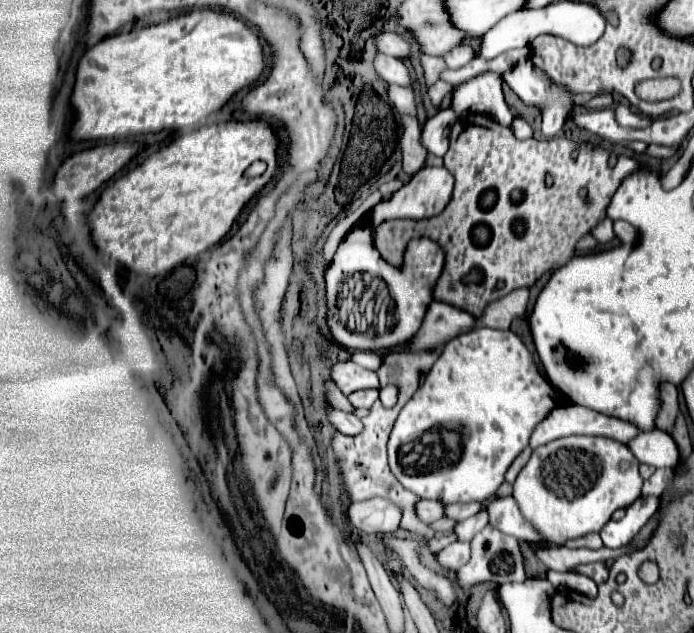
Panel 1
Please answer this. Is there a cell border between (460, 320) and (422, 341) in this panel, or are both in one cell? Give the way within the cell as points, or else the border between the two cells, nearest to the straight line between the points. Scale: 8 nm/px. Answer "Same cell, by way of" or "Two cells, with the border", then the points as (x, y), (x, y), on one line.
Same cell, by way of (452, 323)

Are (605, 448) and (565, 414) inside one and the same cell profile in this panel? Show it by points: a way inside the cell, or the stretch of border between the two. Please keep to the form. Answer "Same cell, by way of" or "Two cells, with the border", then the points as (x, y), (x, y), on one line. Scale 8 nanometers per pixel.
Two cells, with the border (533, 450), (542, 447), (542, 445), (547, 445), (556, 439), (576, 435), (609, 437), (610, 439), (627, 444)

